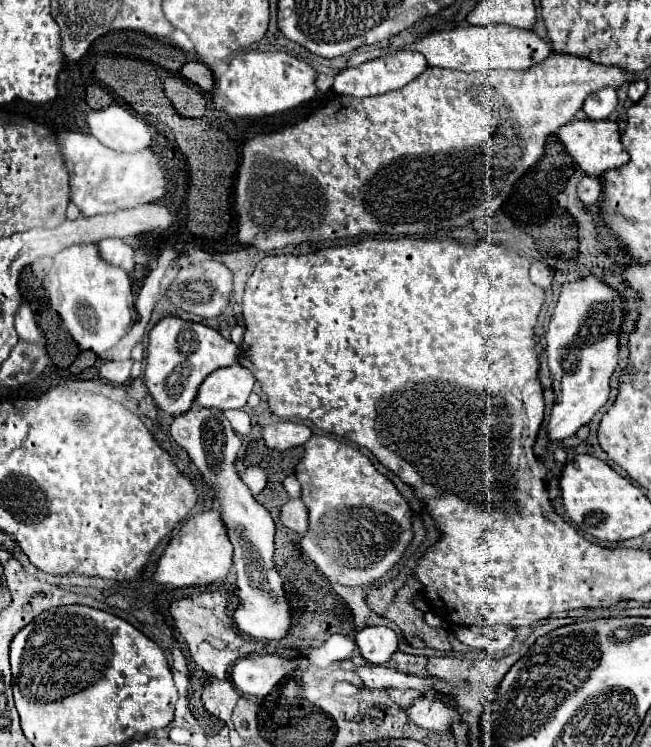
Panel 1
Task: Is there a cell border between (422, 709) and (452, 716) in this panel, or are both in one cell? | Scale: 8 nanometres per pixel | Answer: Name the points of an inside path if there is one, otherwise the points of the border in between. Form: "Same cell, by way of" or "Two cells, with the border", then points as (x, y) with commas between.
Same cell, by way of (424, 714)

